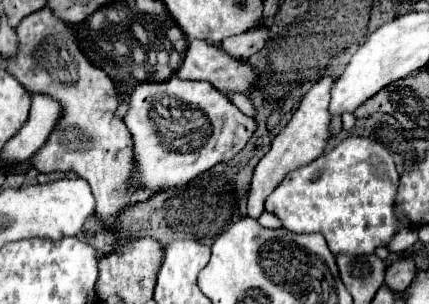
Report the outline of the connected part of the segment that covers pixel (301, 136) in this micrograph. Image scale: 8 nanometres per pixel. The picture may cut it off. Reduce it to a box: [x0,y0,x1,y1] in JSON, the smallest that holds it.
[248,75,336,219]

